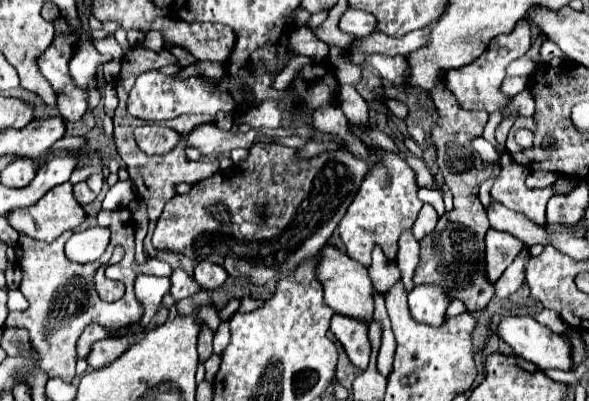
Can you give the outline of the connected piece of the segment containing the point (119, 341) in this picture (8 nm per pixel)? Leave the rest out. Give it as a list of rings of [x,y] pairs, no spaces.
[[[108,337],[108,339],[96,341],[92,345],[88,365],[92,369],[102,369],[112,361],[116,361],[128,347],[130,347],[130,341],[126,337]]]

